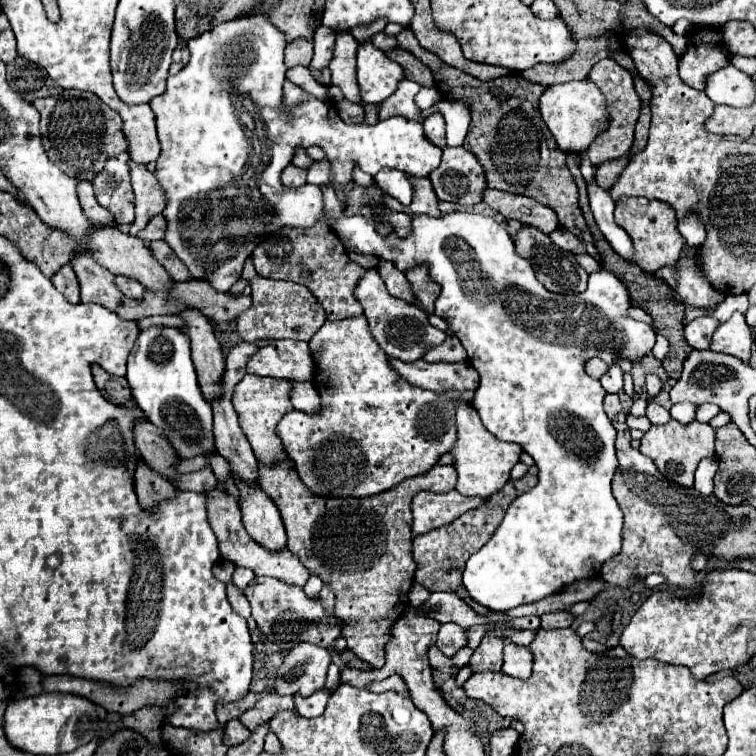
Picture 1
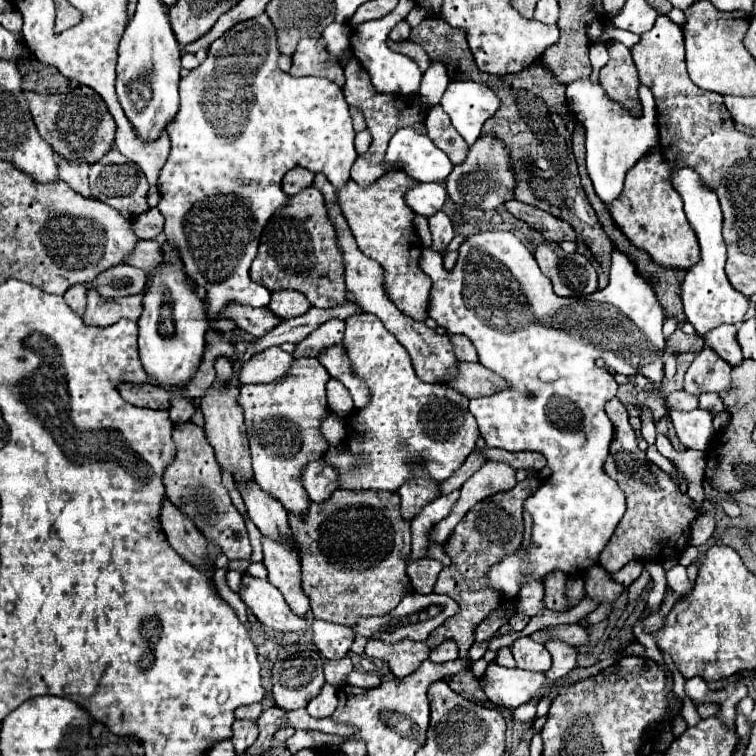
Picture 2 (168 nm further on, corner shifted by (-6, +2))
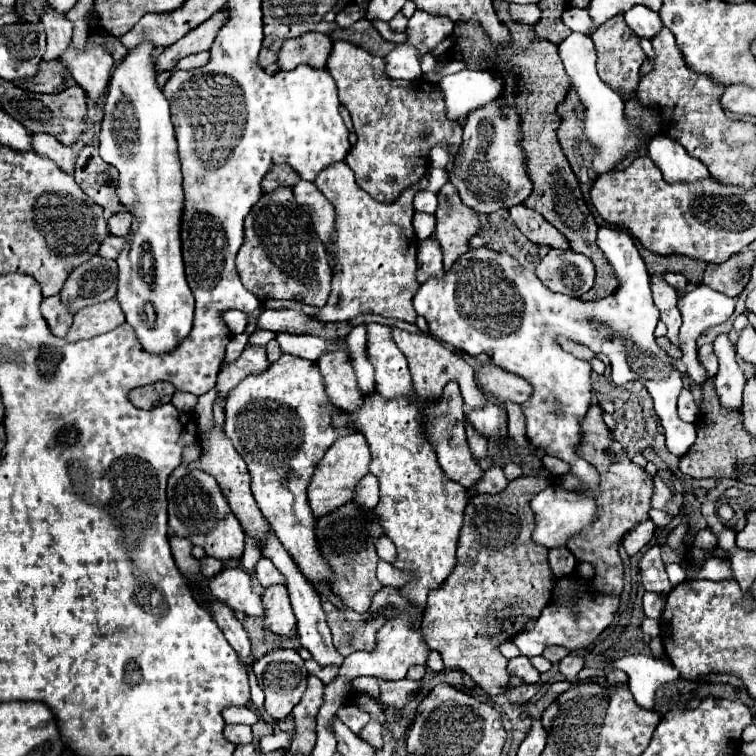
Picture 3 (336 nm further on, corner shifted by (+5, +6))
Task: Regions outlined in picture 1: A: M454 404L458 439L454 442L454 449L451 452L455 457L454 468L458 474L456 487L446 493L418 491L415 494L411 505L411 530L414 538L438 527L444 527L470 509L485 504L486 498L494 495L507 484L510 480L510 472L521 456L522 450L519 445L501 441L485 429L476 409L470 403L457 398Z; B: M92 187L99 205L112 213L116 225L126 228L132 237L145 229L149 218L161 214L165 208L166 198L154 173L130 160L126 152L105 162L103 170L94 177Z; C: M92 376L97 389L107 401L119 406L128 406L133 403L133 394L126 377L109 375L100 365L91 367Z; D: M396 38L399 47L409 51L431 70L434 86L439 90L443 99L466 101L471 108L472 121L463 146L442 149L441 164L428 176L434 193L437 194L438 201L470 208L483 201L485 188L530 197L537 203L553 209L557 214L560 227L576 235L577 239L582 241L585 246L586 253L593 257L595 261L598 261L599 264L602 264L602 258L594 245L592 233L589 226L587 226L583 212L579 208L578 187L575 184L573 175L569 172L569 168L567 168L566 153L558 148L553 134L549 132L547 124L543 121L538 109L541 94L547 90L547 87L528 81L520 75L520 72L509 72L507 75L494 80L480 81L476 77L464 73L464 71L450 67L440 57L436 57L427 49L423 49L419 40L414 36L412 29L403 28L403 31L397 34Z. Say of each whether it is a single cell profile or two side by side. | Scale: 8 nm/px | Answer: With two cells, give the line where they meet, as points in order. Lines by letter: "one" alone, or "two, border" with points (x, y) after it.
A: two, border (454, 489), (467, 496), (481, 496), (485, 498)
B: two, border (129, 159), (127, 163), (133, 192), (135, 215), (132, 223), (126, 228)
C: one
D: two, border (462, 147), (467, 148), (484, 169), (486, 185), (488, 187)

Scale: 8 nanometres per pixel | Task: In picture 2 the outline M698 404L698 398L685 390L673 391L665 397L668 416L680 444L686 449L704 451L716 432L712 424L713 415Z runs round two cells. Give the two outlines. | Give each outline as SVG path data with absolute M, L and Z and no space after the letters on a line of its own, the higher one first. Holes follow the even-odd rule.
M685 390L673 391L666 395L666 408L676 411L691 411L698 407L699 400L694 395L688 394Z
M701 407L691 411L668 410L668 416L675 428L680 444L686 449L707 450L714 437L713 415Z

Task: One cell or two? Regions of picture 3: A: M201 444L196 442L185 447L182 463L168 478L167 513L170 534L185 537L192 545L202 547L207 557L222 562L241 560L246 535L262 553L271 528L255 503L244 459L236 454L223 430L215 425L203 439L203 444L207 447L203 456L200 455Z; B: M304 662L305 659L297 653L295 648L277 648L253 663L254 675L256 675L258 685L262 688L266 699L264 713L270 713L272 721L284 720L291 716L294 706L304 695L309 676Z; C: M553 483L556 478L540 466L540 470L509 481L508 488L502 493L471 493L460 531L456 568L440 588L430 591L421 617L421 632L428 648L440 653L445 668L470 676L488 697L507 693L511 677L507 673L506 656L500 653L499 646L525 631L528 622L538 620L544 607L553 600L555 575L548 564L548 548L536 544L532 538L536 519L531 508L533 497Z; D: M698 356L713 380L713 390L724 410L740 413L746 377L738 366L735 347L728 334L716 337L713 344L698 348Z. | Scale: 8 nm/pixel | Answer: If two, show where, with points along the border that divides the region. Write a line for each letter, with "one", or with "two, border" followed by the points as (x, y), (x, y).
A: two, border (201, 457), (195, 463), (215, 479), (227, 500), (231, 512), (246, 534)
B: one
C: one
D: two, border (713, 344), (712, 350), (718, 361), (718, 368), (712, 376)

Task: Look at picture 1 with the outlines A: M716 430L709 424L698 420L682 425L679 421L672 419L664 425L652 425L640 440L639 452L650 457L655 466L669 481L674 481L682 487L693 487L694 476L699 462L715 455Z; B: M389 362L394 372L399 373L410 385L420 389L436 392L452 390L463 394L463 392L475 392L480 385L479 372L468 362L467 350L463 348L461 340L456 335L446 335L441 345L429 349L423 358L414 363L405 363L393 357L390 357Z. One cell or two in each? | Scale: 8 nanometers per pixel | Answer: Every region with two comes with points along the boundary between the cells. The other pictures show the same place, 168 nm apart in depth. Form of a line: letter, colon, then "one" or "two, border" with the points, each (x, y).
A: one
B: two, border (421, 358), (429, 362), (467, 361)

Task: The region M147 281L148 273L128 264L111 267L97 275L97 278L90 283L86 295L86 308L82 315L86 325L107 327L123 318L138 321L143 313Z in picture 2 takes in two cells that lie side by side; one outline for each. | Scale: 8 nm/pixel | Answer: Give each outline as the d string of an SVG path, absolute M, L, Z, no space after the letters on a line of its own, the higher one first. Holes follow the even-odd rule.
M122 264L103 271L89 286L95 287L102 297L116 300L144 292L147 281L148 273L138 267Z
M89 286L86 295L86 308L82 315L86 325L103 326L117 323L117 321L127 318L138 321L143 313L143 298L145 292L109 300L99 295L97 289Z

